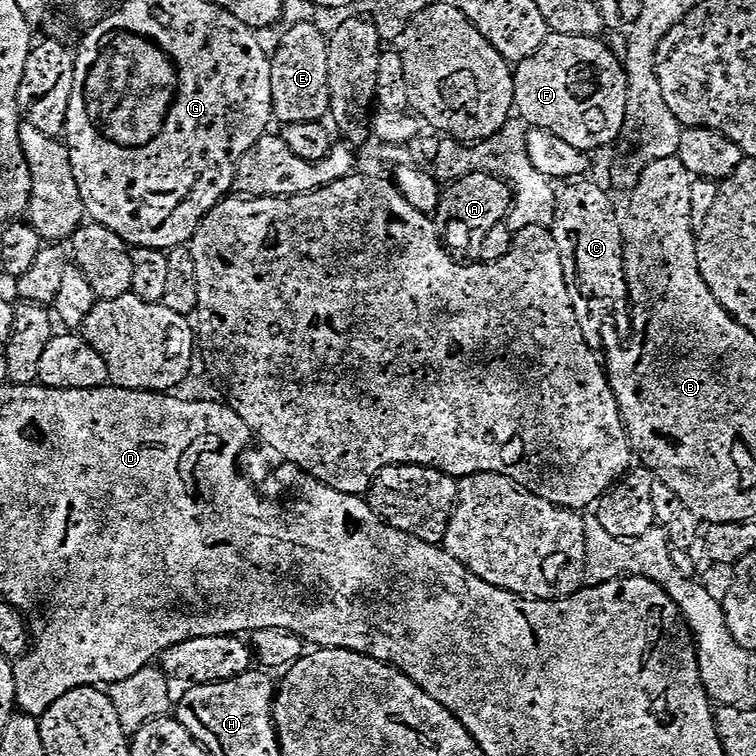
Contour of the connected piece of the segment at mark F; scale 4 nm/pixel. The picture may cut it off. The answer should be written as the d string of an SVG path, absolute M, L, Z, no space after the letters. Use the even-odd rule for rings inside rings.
M570 37L560 38L555 42L557 43L556 48L545 47L515 73L518 112L529 120L529 125L570 142L578 150L589 154L595 153L595 148L604 148L607 144L614 143L619 138L624 123L627 120L629 123L630 89L625 65L621 57L619 60L600 38ZM586 68L588 68L588 88L584 84L578 88L576 82Z

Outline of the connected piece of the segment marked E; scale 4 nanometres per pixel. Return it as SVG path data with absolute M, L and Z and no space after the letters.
M316 22L302 23L289 27L280 40L276 53L271 53L272 62L272 115L281 125L315 124L329 115L331 106L330 75L327 52L329 37L320 33Z

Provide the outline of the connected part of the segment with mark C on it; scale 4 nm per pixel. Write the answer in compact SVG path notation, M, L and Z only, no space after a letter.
M580 178L575 182L569 183L565 192L561 191L558 196L558 207L556 212L556 225L550 228L554 242L558 246L558 254L562 254L562 270L566 274L566 282L570 290L570 302L574 306L574 314L578 318L578 326L582 330L582 334L586 338L588 345L596 350L599 349L599 344L604 340L604 331L607 328L612 328L616 323L624 324L628 320L628 308L630 309L630 289L628 286L628 272L624 269L624 233L626 231L625 225L620 225L620 216L616 213L616 208L612 205L612 200L599 188L596 184L591 184L591 179Z

